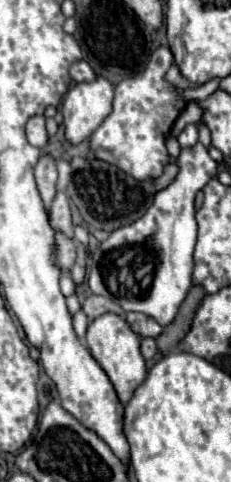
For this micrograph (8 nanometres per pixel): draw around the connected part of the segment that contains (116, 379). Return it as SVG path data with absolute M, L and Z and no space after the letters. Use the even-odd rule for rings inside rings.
M102 314L98 316L86 332L86 348L90 350L90 354L94 356L94 360L100 364L100 368L106 372L106 376L110 378L118 400L122 404L128 404L128 400L132 398L132 392L146 380L146 362L140 354L140 336L136 336L124 318L116 316L116 314Z

